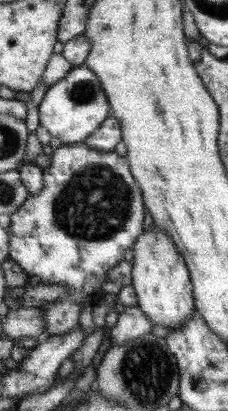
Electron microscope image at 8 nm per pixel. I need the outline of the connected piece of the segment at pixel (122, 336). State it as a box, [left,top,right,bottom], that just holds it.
[107,306,152,347]

